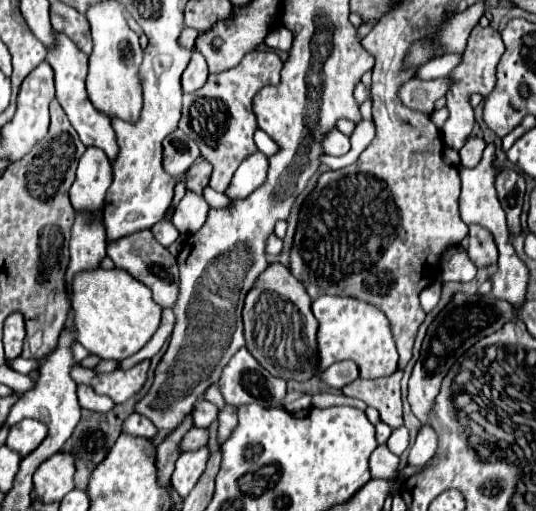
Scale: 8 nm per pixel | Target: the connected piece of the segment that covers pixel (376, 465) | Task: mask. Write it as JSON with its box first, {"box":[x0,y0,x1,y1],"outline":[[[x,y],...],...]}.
{"box":[369,445,399,483],"outline":[[[379,445],[371,457],[369,457],[369,471],[373,479],[389,479],[399,483],[397,477],[397,469],[399,469],[399,457],[393,455],[385,445]]]}

